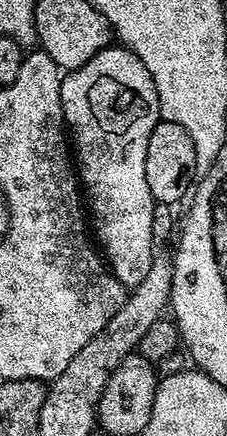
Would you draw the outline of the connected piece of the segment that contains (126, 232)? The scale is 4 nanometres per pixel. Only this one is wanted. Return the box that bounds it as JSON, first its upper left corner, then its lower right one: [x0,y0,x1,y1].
[60,45,161,289]

